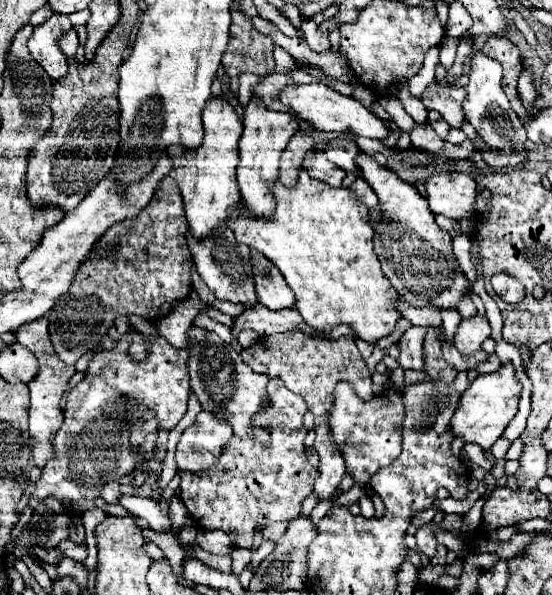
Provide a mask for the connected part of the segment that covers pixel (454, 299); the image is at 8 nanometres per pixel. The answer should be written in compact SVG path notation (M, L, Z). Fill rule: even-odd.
M365 153L359 155L357 165L363 179L377 193L383 209L381 227L375 227L373 243L385 277L407 303L413 303L413 307L435 305L439 309L457 309L463 297L469 295L469 279L461 271L451 249L451 235L435 223L425 197L421 197L413 185L401 181L393 171ZM421 243L425 243L425 247L421 247Z

